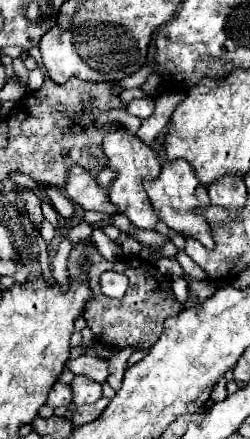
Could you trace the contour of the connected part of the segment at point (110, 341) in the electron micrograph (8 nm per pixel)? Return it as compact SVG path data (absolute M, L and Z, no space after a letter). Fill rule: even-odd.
M85 243L75 244L70 252L68 271L70 271L72 277L82 273L80 263L83 262L85 256L92 261L92 265L88 269L88 277L90 277L90 287L94 291L94 299L86 307L90 331L96 335L96 339L100 339L102 343L106 343L110 347L118 347L118 349L132 347L132 349L148 351L156 343L156 339L160 337L162 323L168 317L178 315L184 309L182 303L172 293L170 279L162 277L158 273L156 265L150 263L150 261L136 261L136 263L124 261L124 259L106 261L96 249L92 249L90 245L85 245ZM104 271L118 271L118 273L124 273L130 279L130 287L128 287L128 291L126 291L126 295L122 299L110 299L100 291L98 281L100 281L100 275Z

